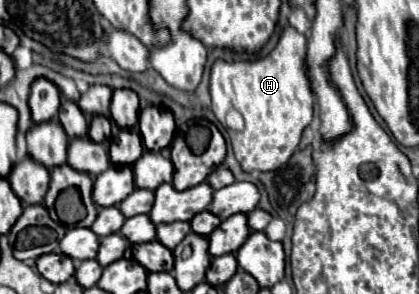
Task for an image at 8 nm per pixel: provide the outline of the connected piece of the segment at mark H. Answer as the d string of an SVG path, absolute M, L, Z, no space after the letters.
M287 24L281 34L277 46L263 58L255 60L215 60L211 66L211 78L209 78L209 94L211 94L211 110L217 116L219 122L225 122L227 106L235 108L243 114L245 128L241 132L229 132L231 144L235 158L243 166L245 172L269 172L275 168L281 168L289 158L291 152L297 150L301 134L305 126L311 124L313 120L313 90L311 82L307 76L307 66L305 66L305 56L307 56L307 38L297 32L291 24Z

